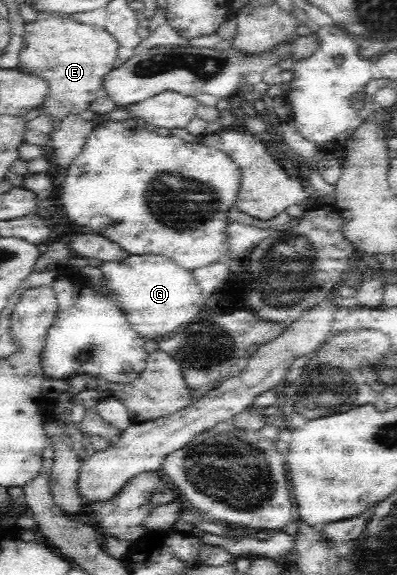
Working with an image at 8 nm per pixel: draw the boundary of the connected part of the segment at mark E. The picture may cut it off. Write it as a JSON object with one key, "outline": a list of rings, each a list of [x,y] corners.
{"outline":[[[42,16],[34,22],[25,24],[23,34],[25,46],[20,50],[18,69],[22,73],[38,76],[47,82],[49,92],[43,105],[46,114],[54,118],[55,126],[61,116],[69,112],[79,112],[89,108],[89,104],[102,92],[105,75],[115,68],[119,43],[103,27],[87,25],[71,18],[59,16]]]}

